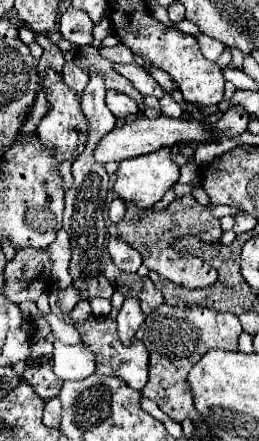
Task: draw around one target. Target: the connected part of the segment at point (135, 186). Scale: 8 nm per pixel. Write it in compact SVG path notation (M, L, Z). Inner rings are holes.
M161 148L157 152L145 154L145 156L137 156L137 158L129 158L123 160L119 164L117 170L117 180L115 180L115 194L123 200L133 200L137 202L139 208L149 208L155 202L159 202L163 198L163 194L179 180L179 166L177 162L173 162L171 158L171 148Z

